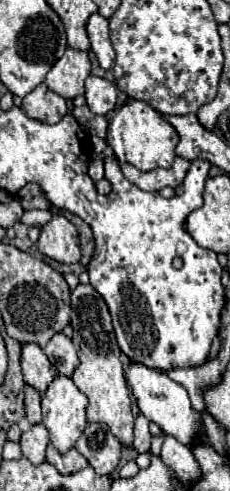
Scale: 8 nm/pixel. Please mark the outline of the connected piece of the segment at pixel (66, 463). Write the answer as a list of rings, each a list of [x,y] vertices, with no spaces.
[[[51,443],[47,447],[47,461],[59,469],[59,473],[75,473],[87,467],[87,459],[73,447],[65,455],[61,455]]]

